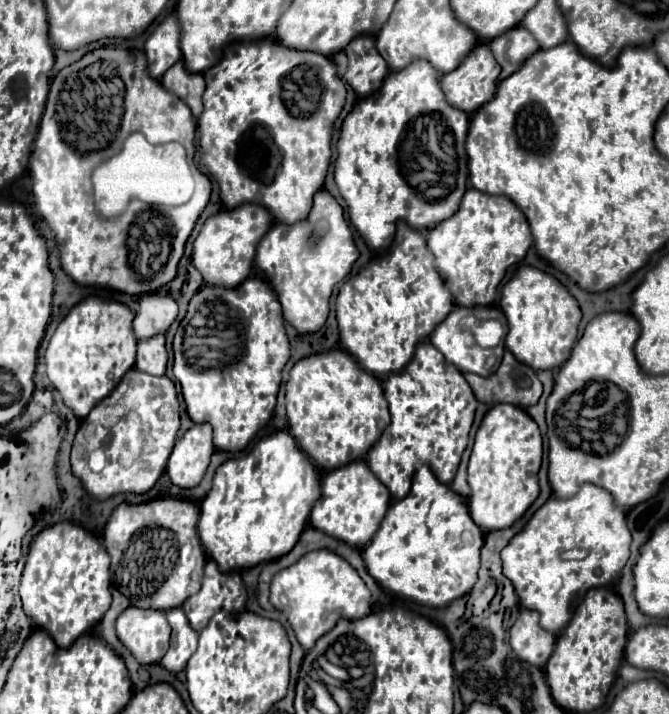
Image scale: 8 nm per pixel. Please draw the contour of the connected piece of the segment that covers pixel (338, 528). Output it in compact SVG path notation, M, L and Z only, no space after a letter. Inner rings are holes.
M354 462L346 468L338 468L326 478L322 478L322 496L314 504L310 514L310 524L332 538L338 538L350 546L362 550L370 538L376 534L386 510L390 506L390 492L378 478L368 470L364 462Z

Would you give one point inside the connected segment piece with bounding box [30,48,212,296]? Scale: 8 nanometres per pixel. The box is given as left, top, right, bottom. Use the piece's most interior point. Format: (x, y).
(113, 95)

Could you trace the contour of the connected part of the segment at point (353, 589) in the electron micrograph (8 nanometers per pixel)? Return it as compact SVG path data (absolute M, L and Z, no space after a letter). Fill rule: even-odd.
M330 550L310 552L294 566L278 572L270 584L270 602L286 614L304 652L312 650L314 642L330 632L340 618L354 620L370 614L370 590L358 572Z

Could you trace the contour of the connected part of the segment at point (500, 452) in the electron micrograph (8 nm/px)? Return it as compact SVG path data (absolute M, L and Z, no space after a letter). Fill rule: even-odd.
M496 404L484 416L468 462L468 508L484 534L512 526L538 498L538 470L542 464L542 436L538 424L518 406Z

